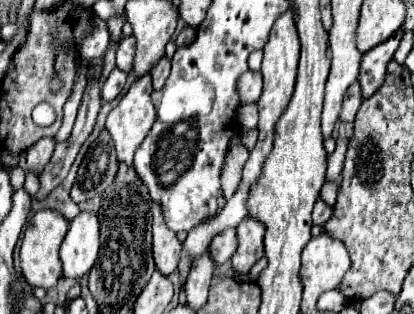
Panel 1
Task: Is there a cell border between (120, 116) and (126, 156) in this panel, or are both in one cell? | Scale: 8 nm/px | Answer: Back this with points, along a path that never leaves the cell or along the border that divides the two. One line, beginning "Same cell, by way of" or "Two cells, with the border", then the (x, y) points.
Same cell, by way of (129, 135)

